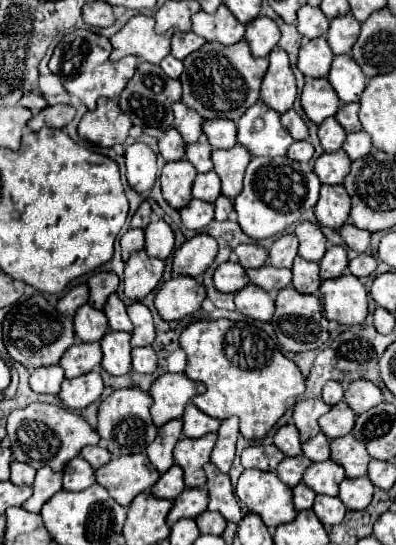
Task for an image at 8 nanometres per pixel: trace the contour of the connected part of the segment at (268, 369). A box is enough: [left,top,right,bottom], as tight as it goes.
[179,321,305,439]

